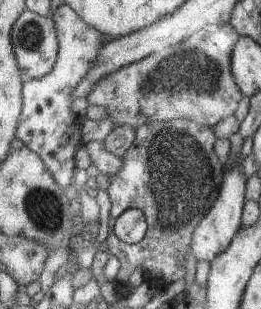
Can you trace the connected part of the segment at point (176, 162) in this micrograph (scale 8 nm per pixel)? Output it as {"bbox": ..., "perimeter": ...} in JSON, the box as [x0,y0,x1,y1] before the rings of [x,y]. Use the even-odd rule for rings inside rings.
{"bbox":[106,119,224,287],"perimeter":[[[190,119],[156,121],[140,125],[135,129],[134,142],[121,158],[123,165],[120,170],[109,176],[107,188],[112,207],[109,215],[109,235],[106,241],[109,245],[109,253],[116,256],[121,264],[115,277],[117,287],[128,285],[130,275],[138,266],[145,268],[146,275],[156,276],[166,284],[184,278],[186,272],[184,257],[191,250],[194,229],[214,204],[223,179],[224,166],[214,151],[216,139],[212,127],[203,127]],[[126,209],[140,209],[147,220],[148,228],[144,238],[134,244],[122,242],[112,229],[114,220]]]}

